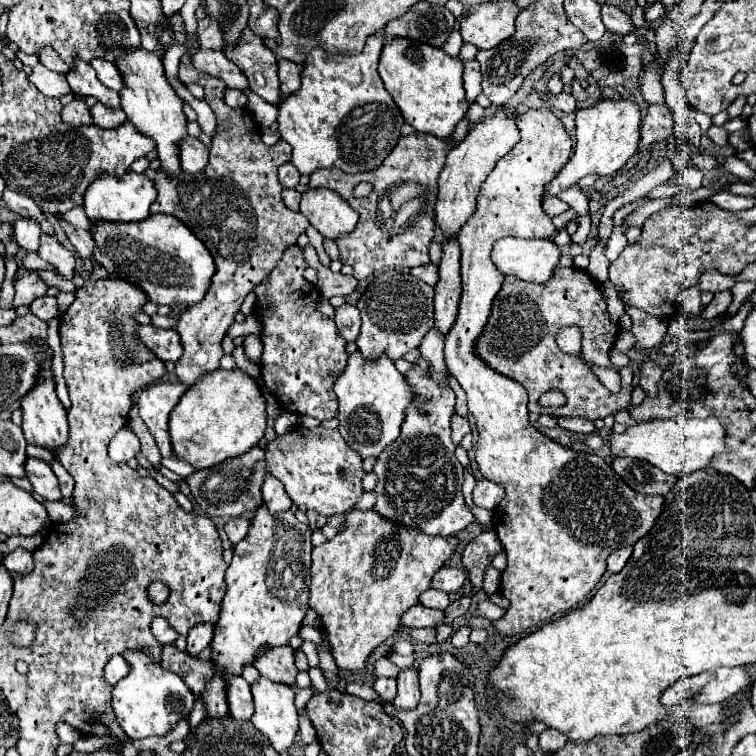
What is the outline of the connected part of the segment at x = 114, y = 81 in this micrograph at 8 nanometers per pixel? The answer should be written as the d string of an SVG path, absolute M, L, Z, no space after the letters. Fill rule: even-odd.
M93 60L91 66L95 68L97 72L97 78L101 78L101 82L115 90L115 92L121 92L123 90L123 80L121 80L121 72L119 68L113 64L113 62L107 62L107 60Z

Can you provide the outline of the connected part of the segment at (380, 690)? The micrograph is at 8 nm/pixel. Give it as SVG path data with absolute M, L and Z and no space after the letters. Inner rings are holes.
M381 676L381 678L375 680L375 686L373 686L373 688L377 690L377 694L379 694L383 700L393 700L395 694L397 694L395 678L385 678L385 676Z

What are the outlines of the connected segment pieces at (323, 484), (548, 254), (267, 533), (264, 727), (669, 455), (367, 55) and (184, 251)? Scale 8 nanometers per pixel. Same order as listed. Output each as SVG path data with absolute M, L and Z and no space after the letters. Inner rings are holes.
M295 426L265 446L265 464L267 472L285 486L293 504L305 510L315 510L319 516L329 518L333 514L345 514L363 494L363 458L341 438L337 430L327 430L323 426L311 430Z
M501 238L495 242L491 256L495 266L503 274L513 274L521 280L543 284L553 276L553 270L559 266L561 250L549 238Z
M265 506L257 508L249 534L235 544L233 560L225 572L227 592L209 646L209 660L213 662L215 674L201 692L201 700L207 708L205 718L229 716L229 702L225 702L225 674L241 674L263 650L289 644L299 632L309 610L311 548L311 528L309 524L301 524L293 512L271 516Z
M259 678L259 682L251 686L255 700L251 722L279 752L287 752L295 744L299 732L299 712L293 704L295 690L296 687L267 678Z
M677 416L671 420L639 422L635 426L629 426L627 432L623 434L611 434L609 446L615 456L631 456L631 458L645 460L673 476L683 476L707 468L713 454L727 450L725 428L721 426L717 416L709 416L705 420Z
M373 34L357 56L333 56L319 46L309 52L301 88L279 104L277 118L279 134L291 144L291 162L301 174L313 174L317 168L331 166L347 174L377 170L393 146L397 146L405 120L377 74L381 48L381 34Z
M151 214L145 222L99 222L93 226L97 250L95 260L107 268L109 274L125 276L133 284L145 290L153 304L187 304L201 302L209 290L209 282L215 274L215 262L205 244L177 218L165 214Z

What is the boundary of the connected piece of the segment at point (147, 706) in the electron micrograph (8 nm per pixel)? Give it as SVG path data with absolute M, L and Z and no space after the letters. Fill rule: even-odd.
M123 652L123 656L131 664L131 672L113 688L113 710L117 714L119 726L131 740L147 736L167 736L179 724L179 720L189 718L197 700L195 694L191 694L181 676L163 670L147 654Z

